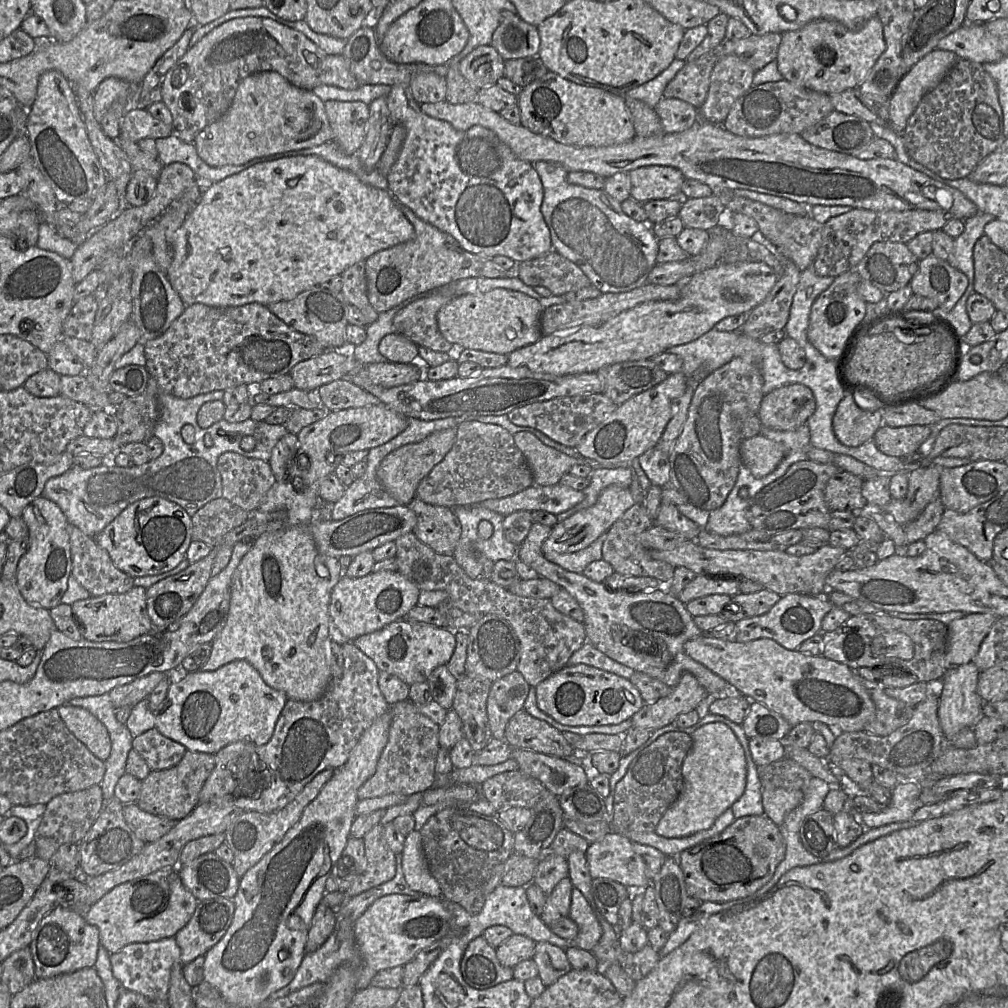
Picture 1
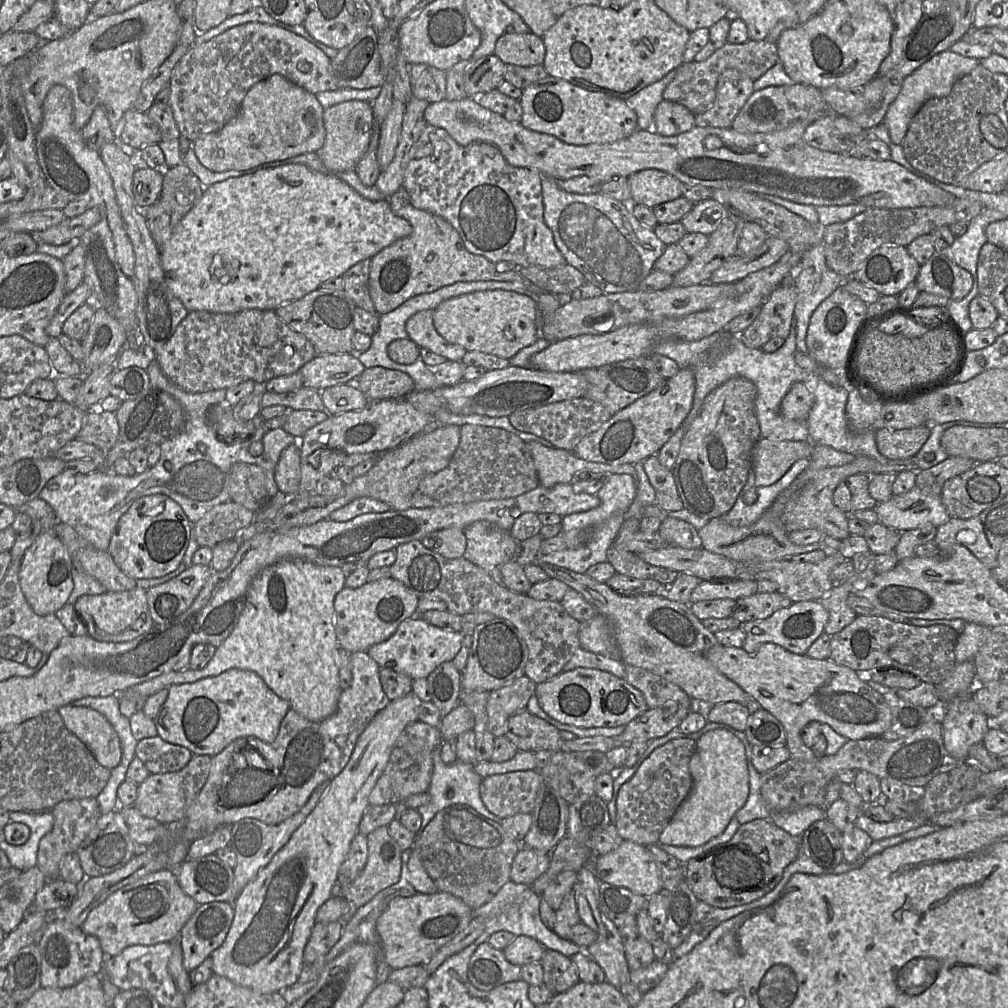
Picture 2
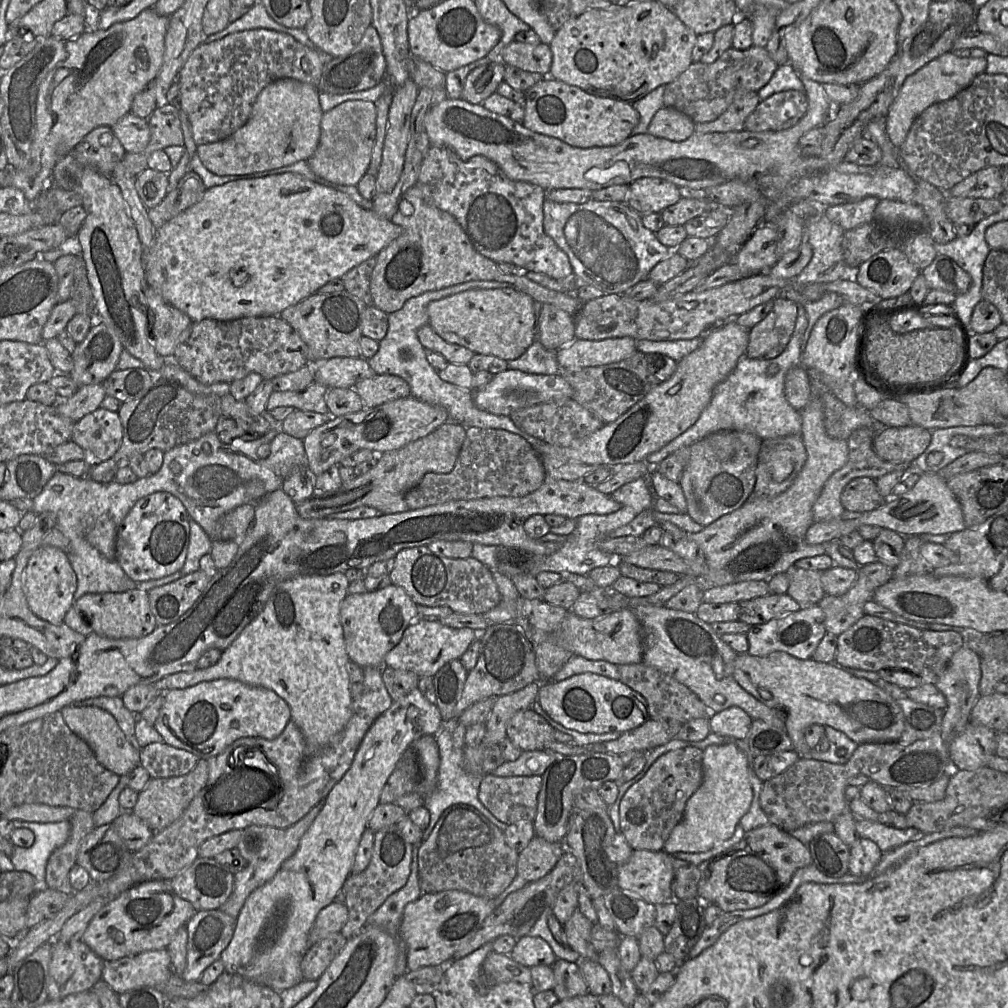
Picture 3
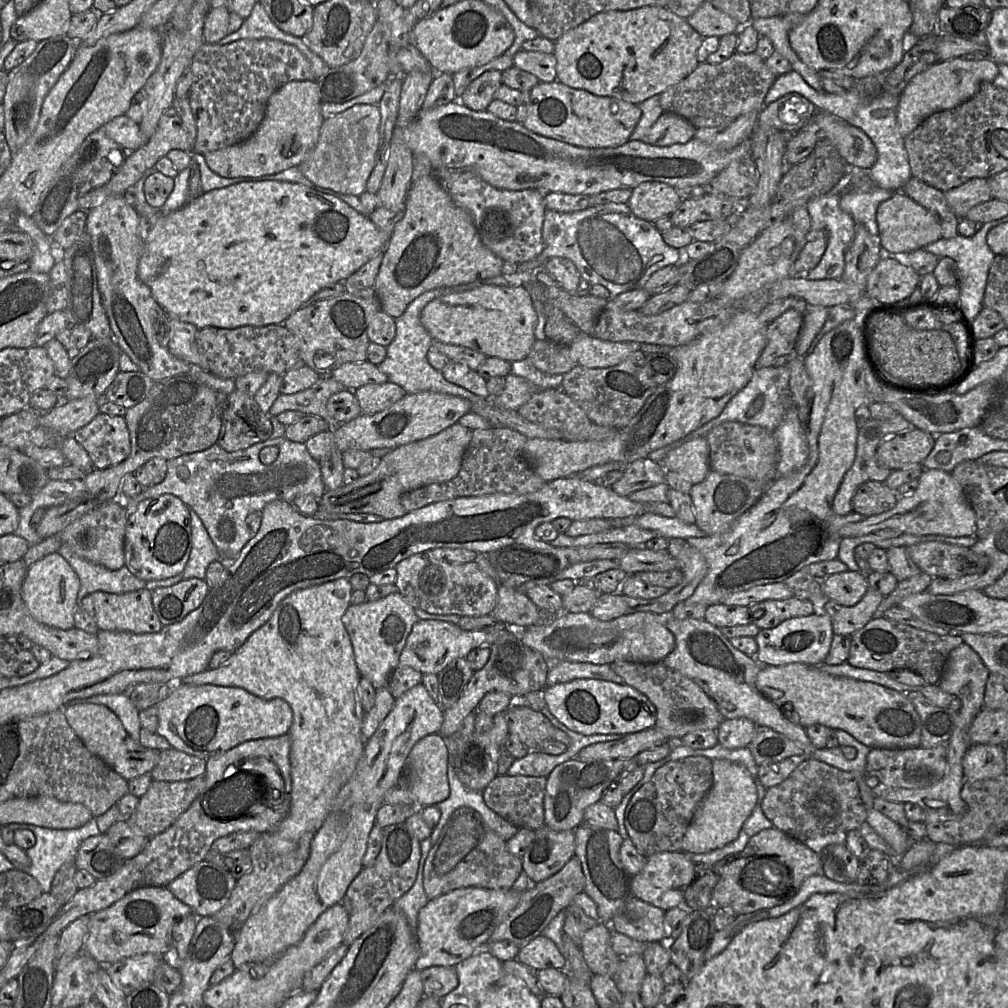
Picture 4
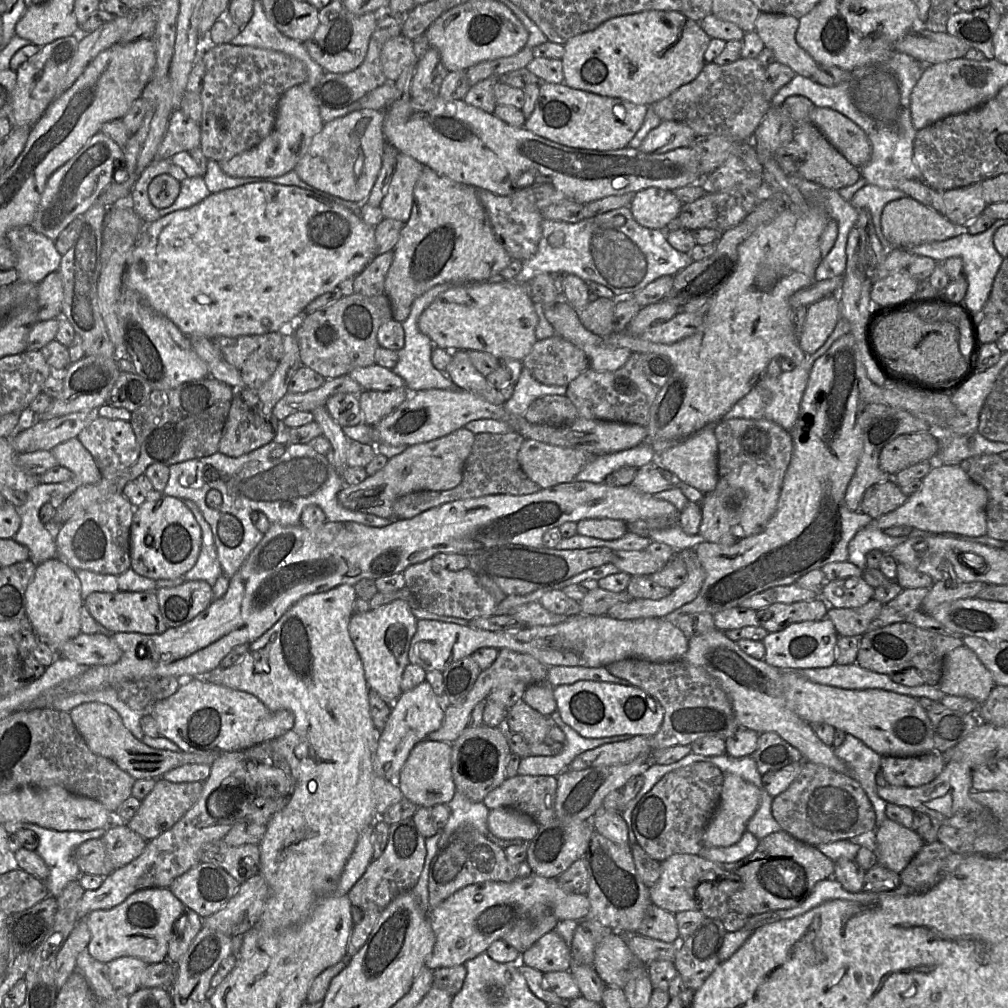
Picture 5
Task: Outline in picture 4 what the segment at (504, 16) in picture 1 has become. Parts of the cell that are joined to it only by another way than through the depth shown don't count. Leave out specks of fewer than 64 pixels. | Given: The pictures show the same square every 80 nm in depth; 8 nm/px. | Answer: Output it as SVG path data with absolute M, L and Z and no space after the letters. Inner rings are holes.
M521 49L513 56L514 66L530 72L541 82L557 81L557 60L554 54Z

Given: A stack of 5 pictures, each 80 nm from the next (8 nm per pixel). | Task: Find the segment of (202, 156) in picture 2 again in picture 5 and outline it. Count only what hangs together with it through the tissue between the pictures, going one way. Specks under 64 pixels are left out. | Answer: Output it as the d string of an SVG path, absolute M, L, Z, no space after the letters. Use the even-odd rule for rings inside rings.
M306 83L288 89L280 98L272 132L255 147L227 161L218 162L232 177L277 177L293 170L307 152L312 140L321 132L323 121L314 91Z

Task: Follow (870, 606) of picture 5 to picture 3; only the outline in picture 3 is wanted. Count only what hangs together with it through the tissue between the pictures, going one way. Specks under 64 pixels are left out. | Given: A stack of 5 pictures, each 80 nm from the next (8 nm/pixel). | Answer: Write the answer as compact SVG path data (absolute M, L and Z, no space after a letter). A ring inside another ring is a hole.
M861 567L857 573L857 579L844 595L825 594L818 603L826 616L825 627L828 633L838 636L849 629L865 615L865 603L873 600L874 584L861 572Z

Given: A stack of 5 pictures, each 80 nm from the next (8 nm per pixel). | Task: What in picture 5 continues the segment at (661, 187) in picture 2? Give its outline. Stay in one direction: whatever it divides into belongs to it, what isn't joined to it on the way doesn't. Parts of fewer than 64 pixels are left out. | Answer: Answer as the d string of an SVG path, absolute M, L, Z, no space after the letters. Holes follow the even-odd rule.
M650 187L636 192L629 207L640 225L664 231L678 217L682 205L672 191Z

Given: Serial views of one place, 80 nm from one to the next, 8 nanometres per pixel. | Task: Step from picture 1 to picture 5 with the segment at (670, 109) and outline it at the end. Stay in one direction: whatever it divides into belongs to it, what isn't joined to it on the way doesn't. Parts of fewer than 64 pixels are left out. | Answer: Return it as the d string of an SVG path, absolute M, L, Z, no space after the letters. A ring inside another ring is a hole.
M663 120L648 133L639 149L644 153L666 153L677 148L691 147L695 137L694 131L686 124Z

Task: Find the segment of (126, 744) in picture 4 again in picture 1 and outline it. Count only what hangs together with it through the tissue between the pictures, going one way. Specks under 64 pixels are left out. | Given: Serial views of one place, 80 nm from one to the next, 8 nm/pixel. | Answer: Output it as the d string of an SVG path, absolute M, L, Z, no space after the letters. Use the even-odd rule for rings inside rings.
M59 706L58 713L69 731L97 758L105 761L111 752L109 733L103 723L88 710L71 706Z

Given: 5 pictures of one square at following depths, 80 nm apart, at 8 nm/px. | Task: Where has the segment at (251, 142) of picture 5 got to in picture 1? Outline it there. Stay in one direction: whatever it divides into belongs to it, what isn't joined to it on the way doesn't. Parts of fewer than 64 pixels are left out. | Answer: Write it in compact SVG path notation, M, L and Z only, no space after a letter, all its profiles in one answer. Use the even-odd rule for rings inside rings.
M263 17L237 18L223 23L204 36L167 72L159 88L162 102L173 118L174 132L188 130L198 133L218 120L230 108L239 84L247 76L258 72L277 72L295 87L312 91L320 85L354 90L360 87L342 55L329 55L303 33Z

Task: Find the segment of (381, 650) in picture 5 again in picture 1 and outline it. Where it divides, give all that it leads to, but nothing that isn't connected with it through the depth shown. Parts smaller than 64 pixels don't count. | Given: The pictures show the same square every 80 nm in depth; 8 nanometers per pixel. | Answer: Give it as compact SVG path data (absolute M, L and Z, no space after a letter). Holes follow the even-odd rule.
M398 571L371 572L360 578L342 575L331 592L329 615L334 630L347 642L403 620L417 604L420 590Z

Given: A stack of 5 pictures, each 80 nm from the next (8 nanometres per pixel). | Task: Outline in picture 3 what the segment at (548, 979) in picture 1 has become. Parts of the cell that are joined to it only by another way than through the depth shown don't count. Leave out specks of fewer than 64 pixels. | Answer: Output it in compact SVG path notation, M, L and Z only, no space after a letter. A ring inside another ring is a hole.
M558 958L551 968L555 979L553 992L559 1000L589 993L588 986L577 963Z

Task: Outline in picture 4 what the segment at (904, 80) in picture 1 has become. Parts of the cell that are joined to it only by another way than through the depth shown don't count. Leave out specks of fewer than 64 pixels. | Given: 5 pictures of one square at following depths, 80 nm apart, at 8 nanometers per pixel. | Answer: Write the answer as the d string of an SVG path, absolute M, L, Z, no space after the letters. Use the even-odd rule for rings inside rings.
M988 56L982 60L956 57L929 66L915 75L900 94L897 125L901 136L905 139L933 113L954 108L970 99L983 82L993 82L998 74L998 64Z

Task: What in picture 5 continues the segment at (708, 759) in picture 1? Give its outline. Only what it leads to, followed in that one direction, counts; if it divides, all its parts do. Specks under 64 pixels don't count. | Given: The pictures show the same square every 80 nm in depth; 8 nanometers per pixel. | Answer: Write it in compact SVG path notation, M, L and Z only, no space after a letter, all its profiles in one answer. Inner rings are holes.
M724 774L719 804L710 819L704 835L704 847L728 847L737 843L746 831L746 824L754 815L760 801L759 789L735 774Z

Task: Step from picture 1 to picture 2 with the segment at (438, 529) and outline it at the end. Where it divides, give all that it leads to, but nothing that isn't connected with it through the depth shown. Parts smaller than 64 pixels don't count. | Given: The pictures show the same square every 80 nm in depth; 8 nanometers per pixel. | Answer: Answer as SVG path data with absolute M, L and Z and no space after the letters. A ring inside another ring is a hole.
M457 527L433 531L421 542L433 552L451 559L463 557L467 546L464 530Z

